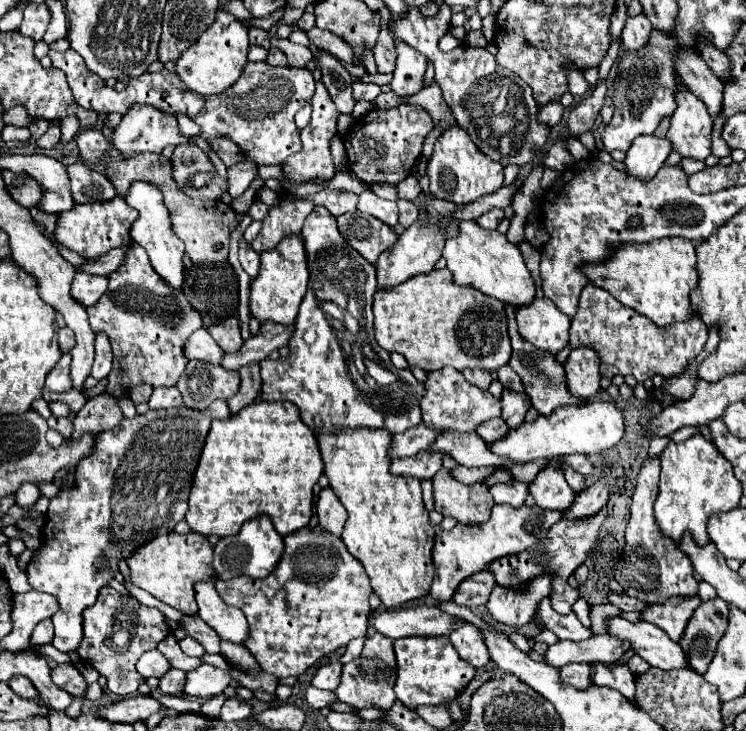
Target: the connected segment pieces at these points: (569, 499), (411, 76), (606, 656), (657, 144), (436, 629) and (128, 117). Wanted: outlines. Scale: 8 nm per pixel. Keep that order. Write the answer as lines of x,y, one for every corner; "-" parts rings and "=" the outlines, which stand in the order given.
543,469
535,481
529,485
529,493
533,495
537,507
541,509
557,509
565,511
573,503
573,489
567,485
561,469
=
395,39
395,49
397,49
397,63
391,79
391,89
397,97
407,99
423,89
427,61
417,49
413,49
401,39
=
593,635
591,639
571,643
571,641
557,641
549,645
545,659
551,667
563,667
567,663
617,663
627,651
631,649
629,641
621,641
609,635
=
641,135
627,151
625,165
629,169
629,175
641,177
643,181
651,179
665,163
665,159
671,155
673,145
667,137
655,137
655,135
=
413,605
405,609
383,611
369,619
377,633
389,639
401,639
411,635
421,637
449,637
457,625
459,617
453,617
439,607
=
131,105
129,111
123,115
121,123
115,127
113,139
111,139
111,143
125,157
129,157
133,153
145,153
145,151
149,151
149,153
161,153
167,145
177,147
177,145
185,145
189,141
191,141
189,137
181,135
177,119
171,113
153,109
151,105

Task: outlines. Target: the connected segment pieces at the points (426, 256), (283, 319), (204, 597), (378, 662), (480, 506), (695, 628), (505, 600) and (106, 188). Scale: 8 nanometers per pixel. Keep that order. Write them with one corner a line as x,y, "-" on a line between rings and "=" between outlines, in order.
421,193
415,203
427,207
427,219
423,223
421,221
413,223
409,229
405,229
405,233
397,239
397,243
393,247
389,247
387,251
383,251
379,255
379,261
375,265
379,287
393,287
397,283
403,283
403,281
415,277
415,275
433,271
435,263
441,259
441,251
445,247
445,241
459,233
459,227
455,223
451,223
447,229
441,227
443,221
453,221
453,213
457,209
455,203
441,201
441,199
435,199
433,195
425,195
425,193
=
285,237
277,249
269,253
261,253
261,269
255,279
251,279
251,297
249,297
249,311
251,315
263,325
267,321
293,325
297,319
299,305
305,297
309,283
309,271
305,261
305,249
299,237
=
215,579
211,581
197,581
195,583
195,599
199,605
199,617
217,631
221,639
243,643
247,633
247,621
245,615
219,597
215,589
=
393,653
389,659
367,659
367,657
357,657
355,661
343,665
343,675
341,675
341,683
339,687
333,691
337,695
339,701
357,707
357,709
381,709
387,711
393,703
395,703
395,693
393,693
393,685
395,685
395,677
397,677
397,663
393,659
=
439,469
433,481
435,509
443,517
455,517
463,525
479,525
489,519
493,497
483,483
465,485
459,483
447,469
=
711,599
697,607
693,613
679,645
689,653
689,665
697,673
705,673
713,655
717,641
725,635
729,625
729,605
725,601
=
549,575
529,581
529,585
521,591
499,589
499,585
495,585
485,607
495,623
521,629
527,623
531,623
537,603
549,595
549,585
551,585
=
85,163
69,165
67,175
71,181
71,195
75,203
99,203
115,197
111,181
101,171

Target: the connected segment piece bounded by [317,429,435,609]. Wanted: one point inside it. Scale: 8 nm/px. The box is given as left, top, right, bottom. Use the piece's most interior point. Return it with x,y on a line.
388,530

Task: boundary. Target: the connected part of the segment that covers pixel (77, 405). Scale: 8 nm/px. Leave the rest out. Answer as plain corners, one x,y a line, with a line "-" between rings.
43,389
43,399
47,401
47,403
51,403
51,401
61,401
61,403
65,403
67,407
69,407
69,419
75,419
75,415
77,415
77,411
81,409
81,405
85,405
85,397
81,397
81,393
77,393
75,389
71,389
71,391
65,391
65,393
53,393
53,391
49,391
49,389

